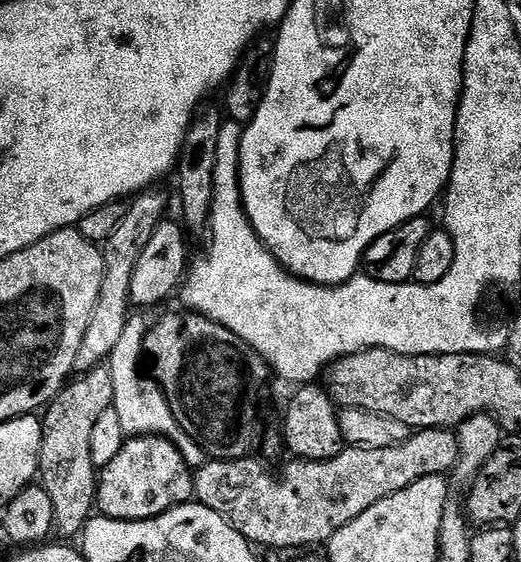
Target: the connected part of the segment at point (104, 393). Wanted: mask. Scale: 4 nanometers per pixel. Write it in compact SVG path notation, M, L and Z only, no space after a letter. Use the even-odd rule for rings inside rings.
M110 365L95 366L80 373L60 390L42 415L43 439L39 478L53 500L55 530L60 539L82 535L97 506L97 468L93 464L92 437L97 419L115 405ZM79 377L79 379L77 379ZM47 414L47 415L46 415ZM92 510L92 511L91 511Z

